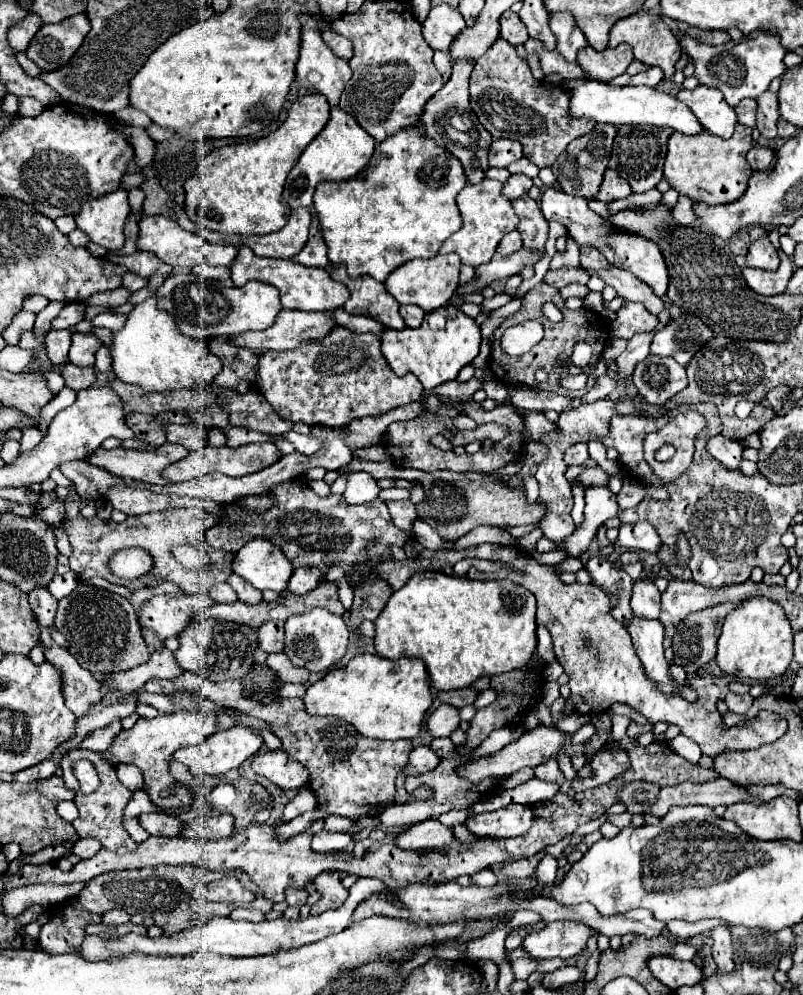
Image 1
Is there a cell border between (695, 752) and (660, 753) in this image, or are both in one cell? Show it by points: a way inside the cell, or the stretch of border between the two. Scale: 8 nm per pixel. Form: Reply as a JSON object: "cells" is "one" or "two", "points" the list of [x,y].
{"cells":"two","points":[[668,742],[668,746],[671,747],[671,749],[675,751],[677,755],[680,755],[684,760],[690,761],[692,764],[697,764]]}

